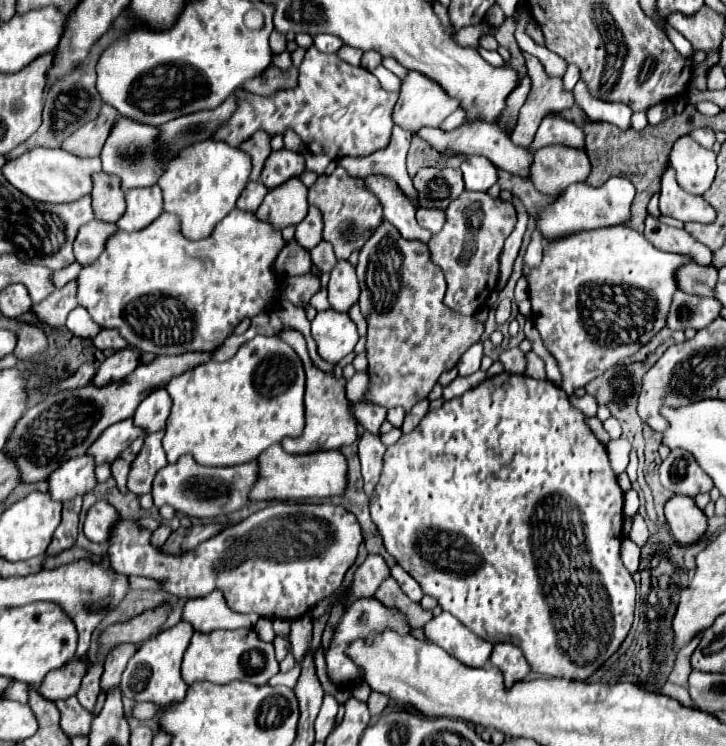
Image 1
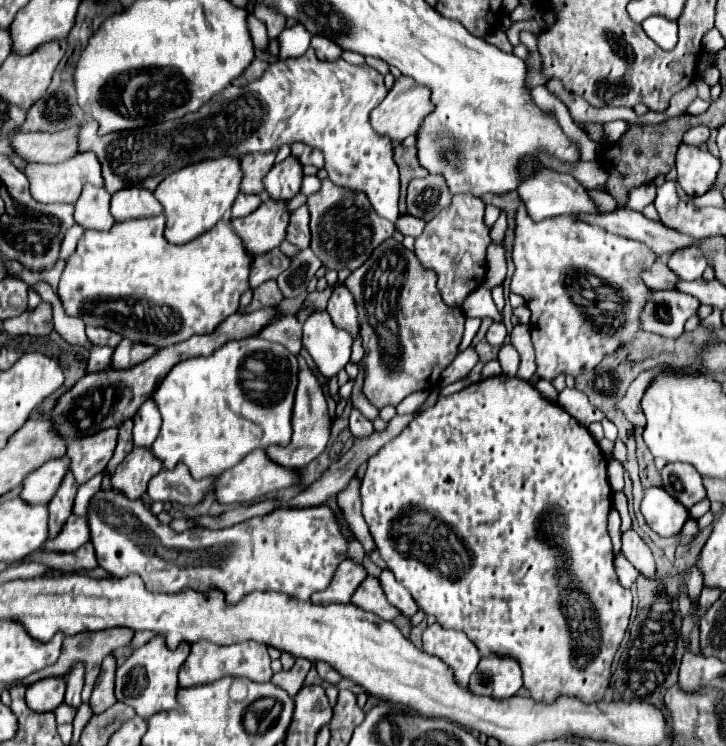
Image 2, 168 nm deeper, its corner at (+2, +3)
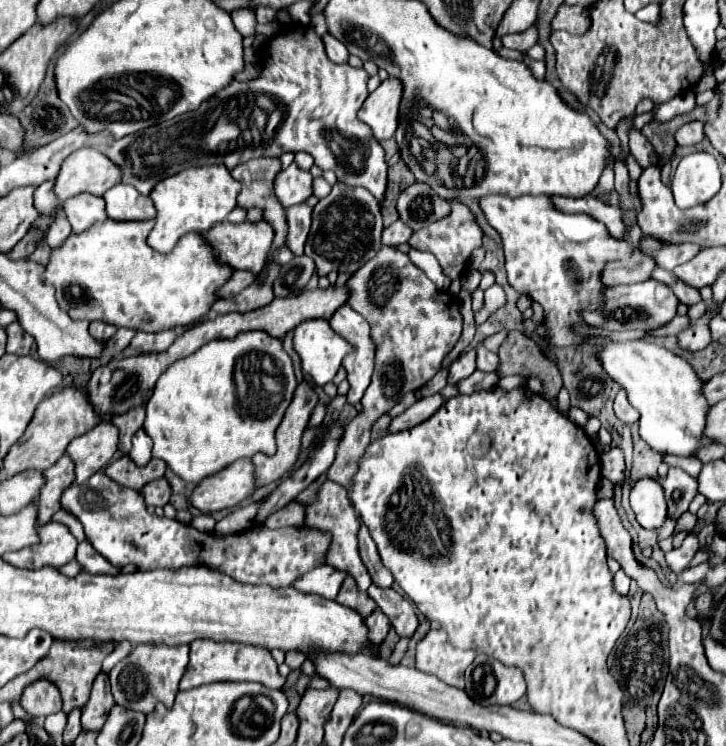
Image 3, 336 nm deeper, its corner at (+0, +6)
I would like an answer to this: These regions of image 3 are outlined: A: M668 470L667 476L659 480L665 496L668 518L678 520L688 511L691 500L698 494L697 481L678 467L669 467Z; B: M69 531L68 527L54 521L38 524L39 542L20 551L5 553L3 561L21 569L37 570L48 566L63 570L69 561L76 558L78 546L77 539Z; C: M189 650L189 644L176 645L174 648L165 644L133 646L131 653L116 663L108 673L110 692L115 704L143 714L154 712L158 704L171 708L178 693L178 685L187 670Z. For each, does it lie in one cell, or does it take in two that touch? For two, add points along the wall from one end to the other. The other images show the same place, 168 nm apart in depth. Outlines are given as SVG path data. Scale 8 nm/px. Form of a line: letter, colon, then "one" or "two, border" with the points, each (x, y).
A: one
B: one
C: one

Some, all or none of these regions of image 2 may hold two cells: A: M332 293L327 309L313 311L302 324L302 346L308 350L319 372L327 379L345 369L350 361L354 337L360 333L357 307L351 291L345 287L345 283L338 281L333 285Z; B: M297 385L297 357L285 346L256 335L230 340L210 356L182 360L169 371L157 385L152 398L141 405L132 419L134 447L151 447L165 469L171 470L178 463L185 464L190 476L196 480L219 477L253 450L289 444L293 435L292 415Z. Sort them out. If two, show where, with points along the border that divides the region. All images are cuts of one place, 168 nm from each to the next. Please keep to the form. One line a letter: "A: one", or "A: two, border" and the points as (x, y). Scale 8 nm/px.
A: two, border (326, 310), (329, 318), (338, 327), (347, 330), (353, 337)
B: two, border (152, 398), (160, 412), (161, 425), (156, 438), (149, 446)

